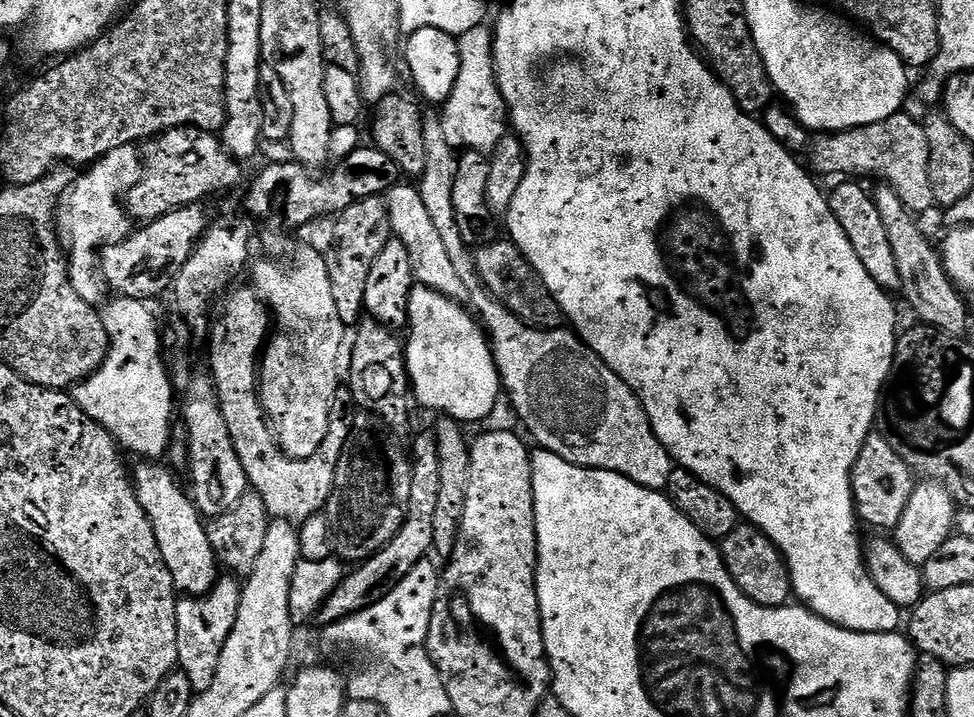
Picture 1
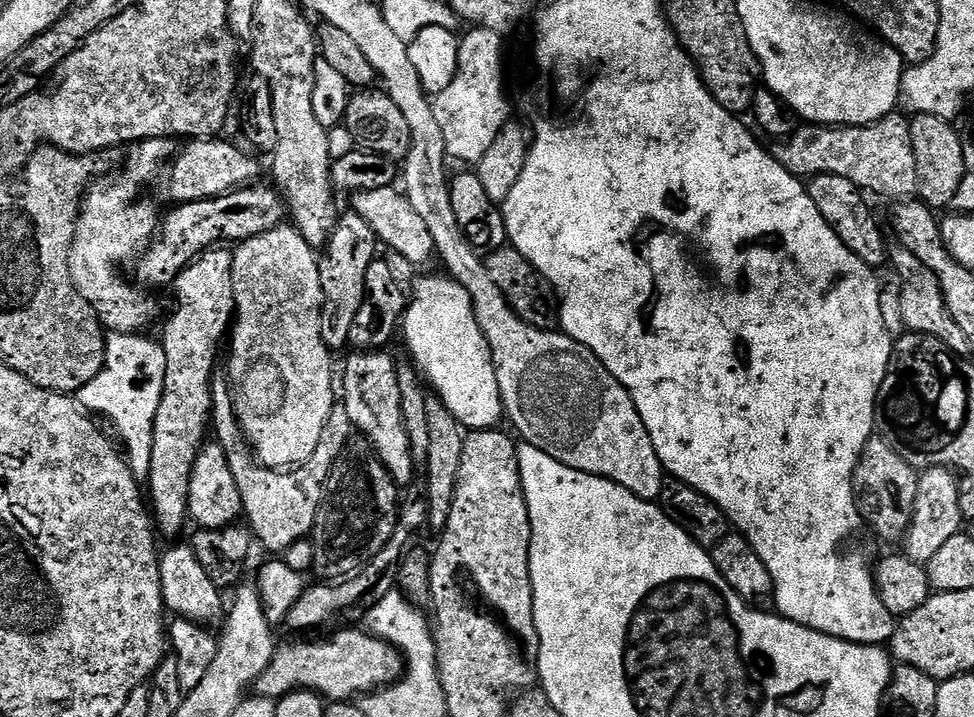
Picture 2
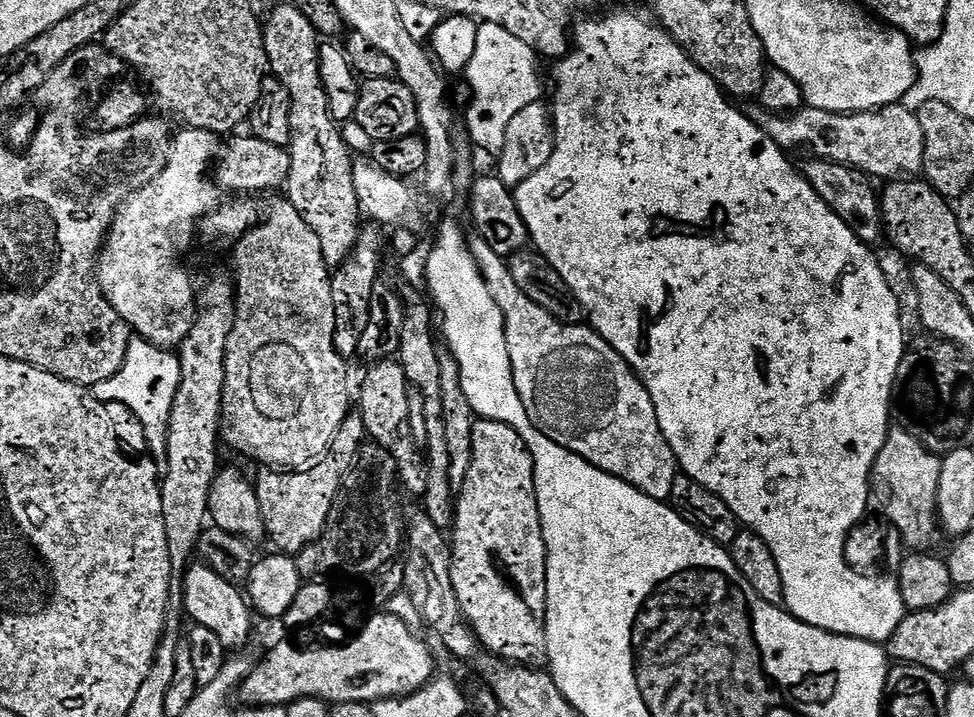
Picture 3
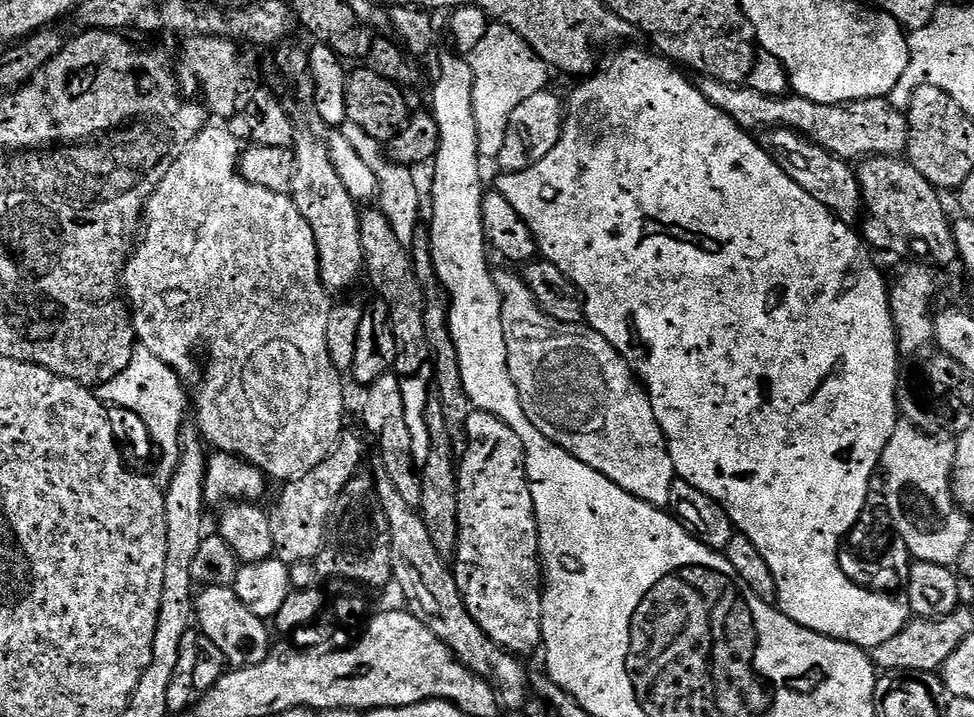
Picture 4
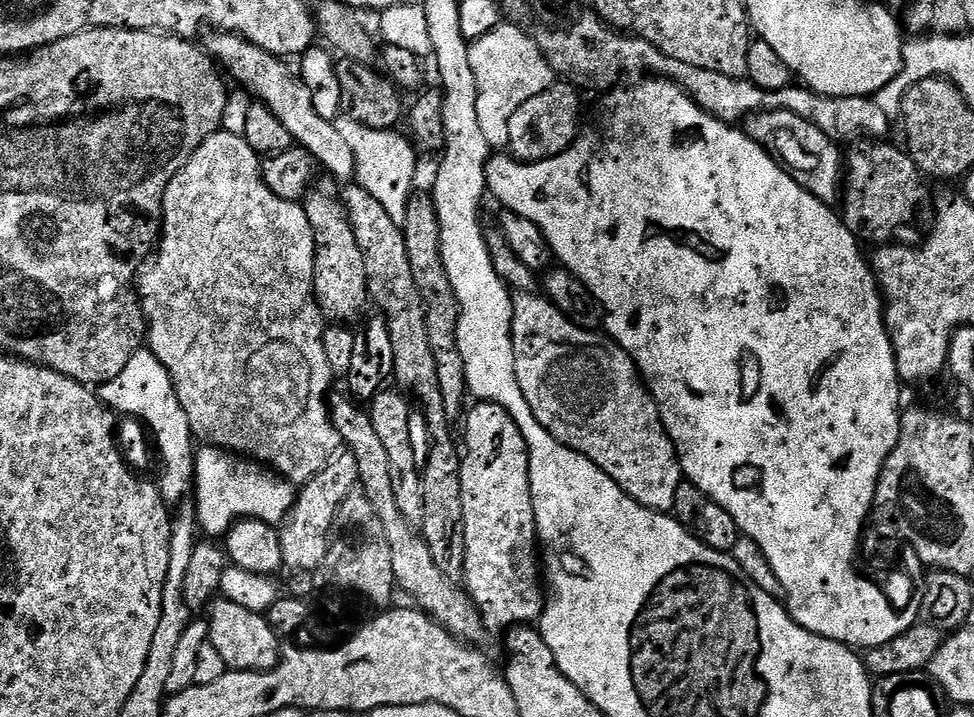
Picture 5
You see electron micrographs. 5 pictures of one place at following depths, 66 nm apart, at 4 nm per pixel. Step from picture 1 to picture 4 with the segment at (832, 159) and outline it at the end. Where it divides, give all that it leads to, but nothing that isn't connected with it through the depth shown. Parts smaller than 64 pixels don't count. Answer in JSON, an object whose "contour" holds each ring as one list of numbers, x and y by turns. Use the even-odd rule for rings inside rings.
{"contour":[[707,78,701,79,698,87,706,102,718,106,722,114,749,133,789,128,845,162,859,162,869,156,900,156,908,147,908,117,888,98,875,96,853,104,819,104,795,94,767,96,747,86]]}

